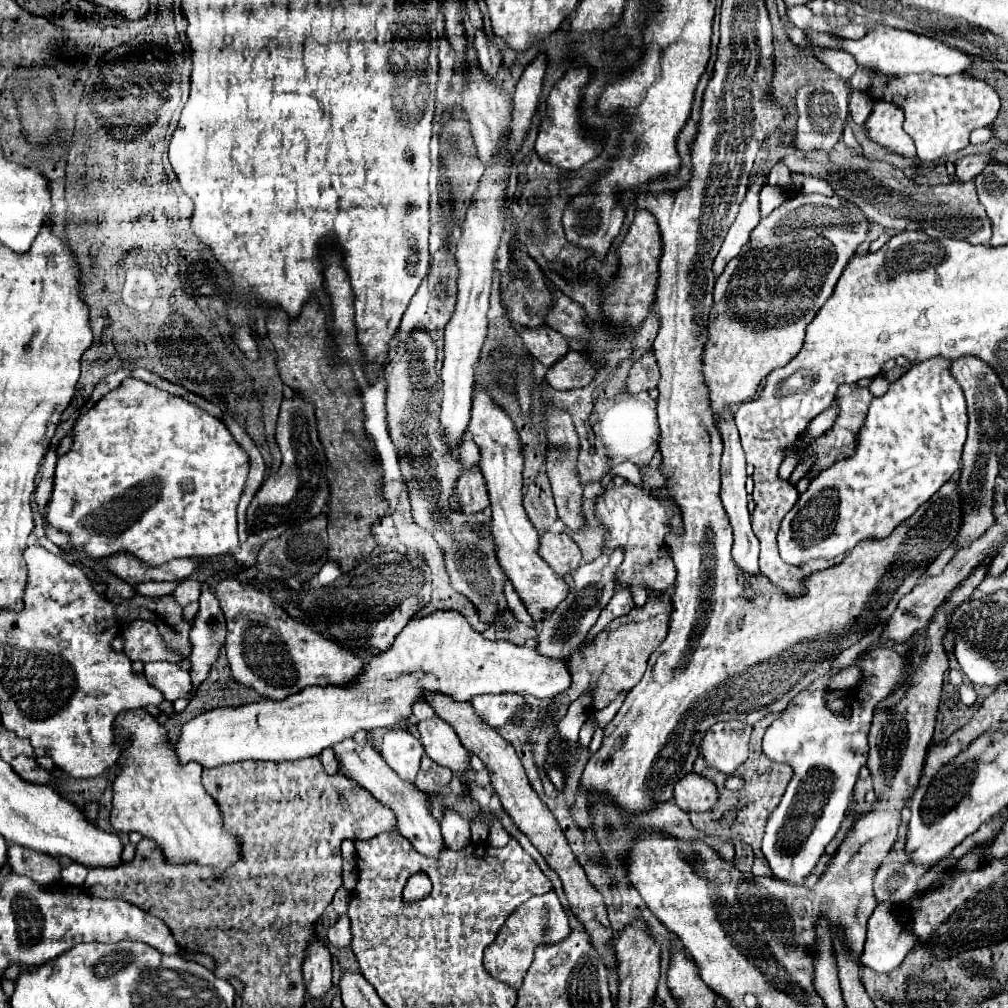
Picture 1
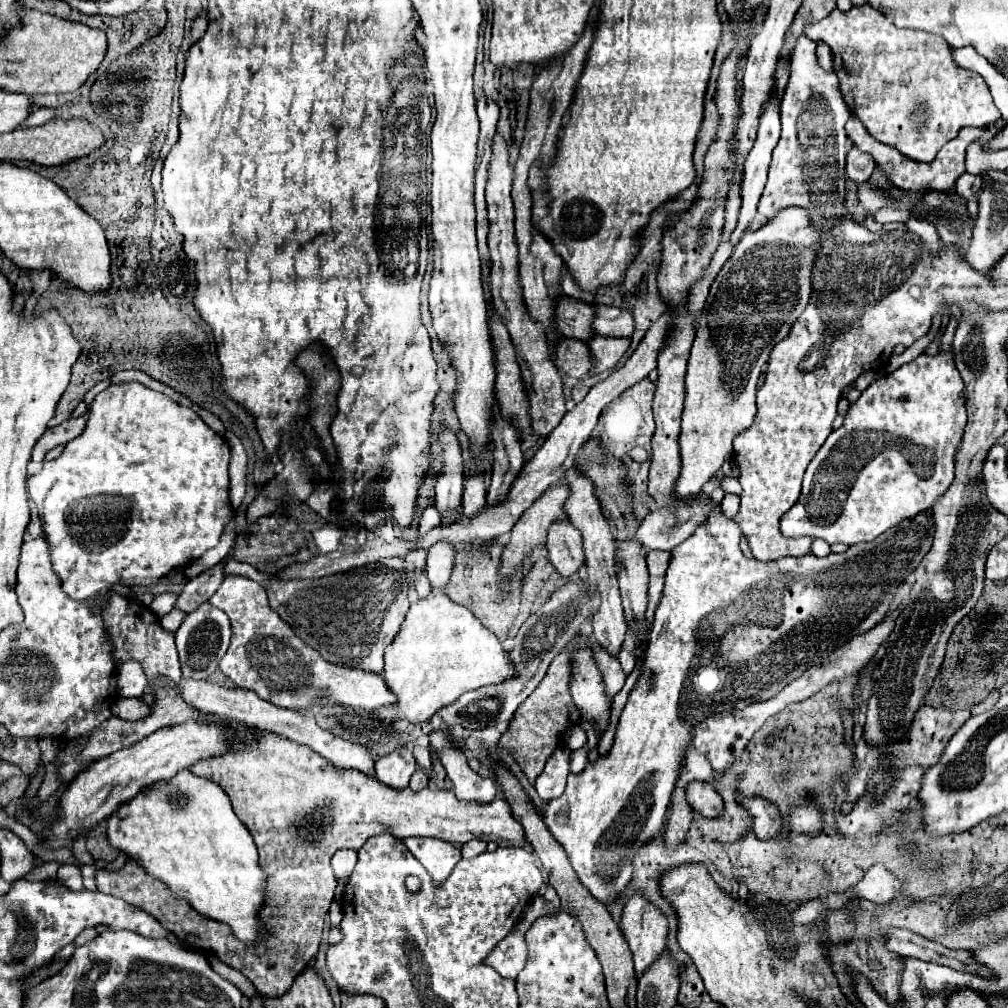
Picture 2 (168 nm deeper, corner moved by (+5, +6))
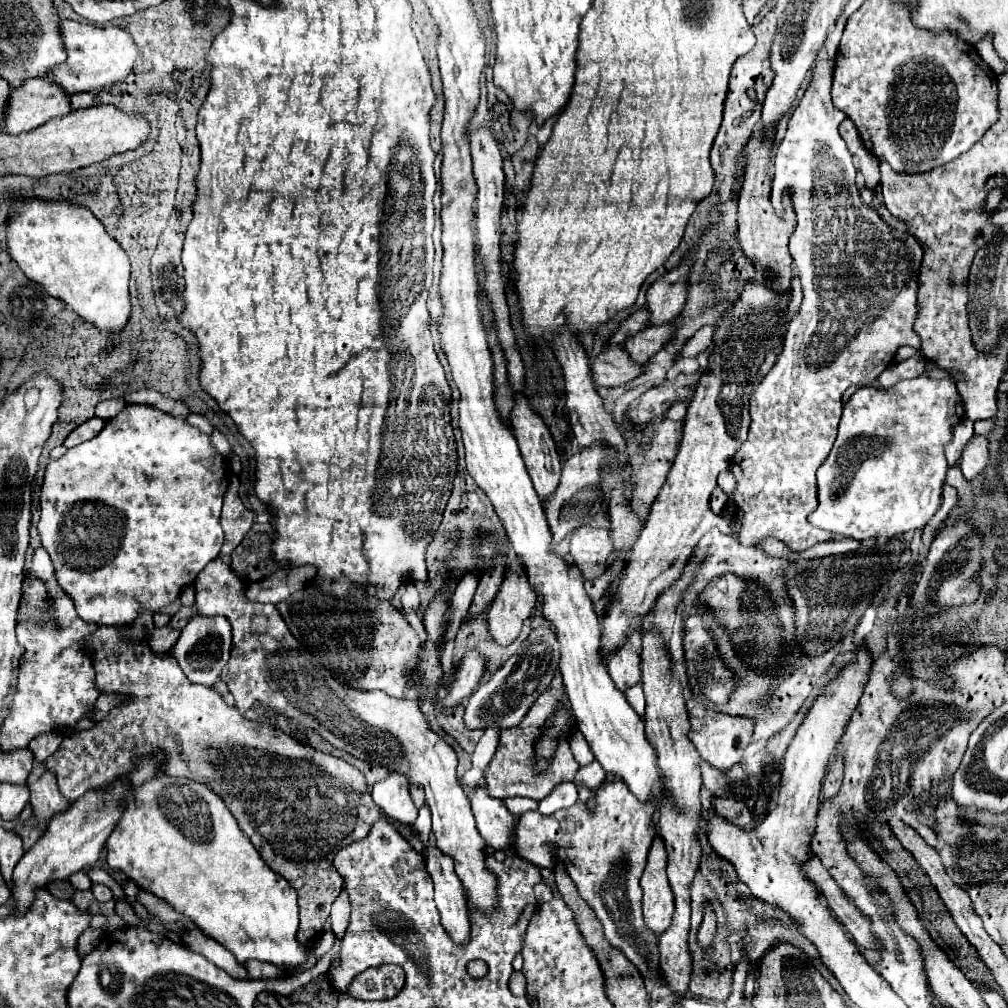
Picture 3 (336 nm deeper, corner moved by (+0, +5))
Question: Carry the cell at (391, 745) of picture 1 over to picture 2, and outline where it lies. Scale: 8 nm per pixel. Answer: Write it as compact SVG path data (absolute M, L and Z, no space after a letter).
M405 745L397 747L395 751L387 753L375 763L375 779L393 789L405 789L413 773L415 773L415 757Z

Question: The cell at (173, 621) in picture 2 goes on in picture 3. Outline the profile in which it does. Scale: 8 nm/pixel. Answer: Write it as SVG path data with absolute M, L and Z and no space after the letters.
M164 626L164 628L156 628L156 630L152 632L148 644L150 644L150 648L152 648L154 654L166 654L166 652L176 644L178 636L180 636L180 632L170 630L168 626Z

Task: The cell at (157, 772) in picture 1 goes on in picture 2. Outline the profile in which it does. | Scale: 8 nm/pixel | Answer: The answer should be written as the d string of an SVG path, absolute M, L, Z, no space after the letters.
M189 769L179 771L169 781L153 783L139 791L133 801L123 803L123 809L117 809L117 813L107 819L107 837L115 849L125 851L131 859L139 859L149 875L161 879L177 897L189 901L199 913L231 925L237 939L251 943L259 937L257 911L265 899L265 873L257 863L253 837L243 827L227 793L217 783L193 775Z

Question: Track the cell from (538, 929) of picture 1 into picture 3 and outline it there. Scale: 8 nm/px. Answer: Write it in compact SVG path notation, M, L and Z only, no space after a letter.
M514 972L510 976L510 992L514 996L524 996L526 994L526 980L524 980L524 974L518 974Z

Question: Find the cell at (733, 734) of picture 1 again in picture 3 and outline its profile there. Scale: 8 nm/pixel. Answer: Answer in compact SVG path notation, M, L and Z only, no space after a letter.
M698 708L690 712L690 732L688 738L698 750L700 758L710 762L718 770L728 770L736 762L740 762L744 748L750 744L754 722L750 718L732 718L726 714L718 714L708 708Z

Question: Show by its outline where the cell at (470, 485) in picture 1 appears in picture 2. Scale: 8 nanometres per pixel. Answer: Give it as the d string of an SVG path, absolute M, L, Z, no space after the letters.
M431 503L431 505L423 511L423 515L421 515L421 525L437 525L439 521L441 521L441 513L439 513L437 505Z

